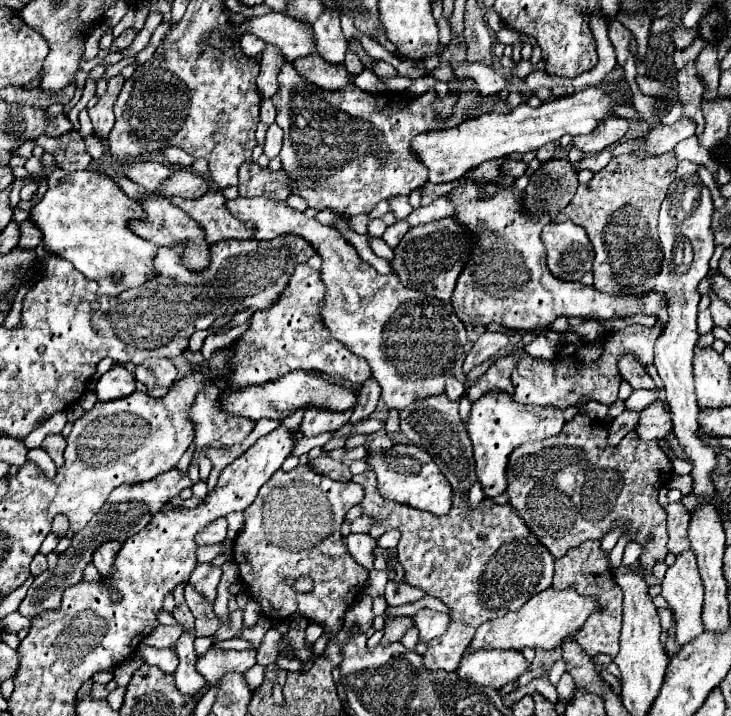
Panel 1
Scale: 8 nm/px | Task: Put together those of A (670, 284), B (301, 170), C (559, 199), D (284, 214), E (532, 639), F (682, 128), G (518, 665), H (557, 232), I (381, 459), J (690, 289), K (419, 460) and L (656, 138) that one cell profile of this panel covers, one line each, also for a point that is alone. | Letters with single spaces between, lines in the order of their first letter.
A J
B
C
D
E
F L
G
H
I K

